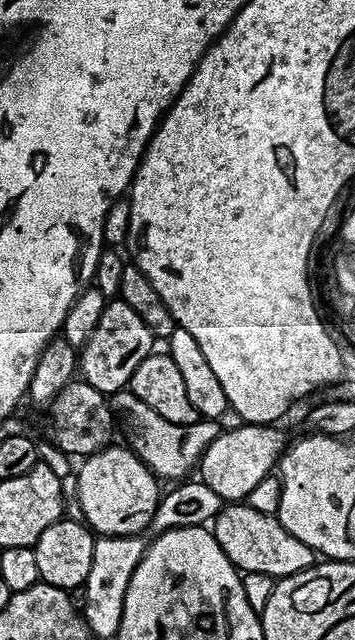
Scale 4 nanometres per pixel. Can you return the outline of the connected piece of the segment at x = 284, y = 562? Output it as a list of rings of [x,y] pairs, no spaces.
[[[243,502],[224,505],[211,526],[218,544],[239,571],[267,573],[275,579],[283,579],[309,569],[317,562],[317,553],[289,534],[276,515],[265,514],[249,505]]]

